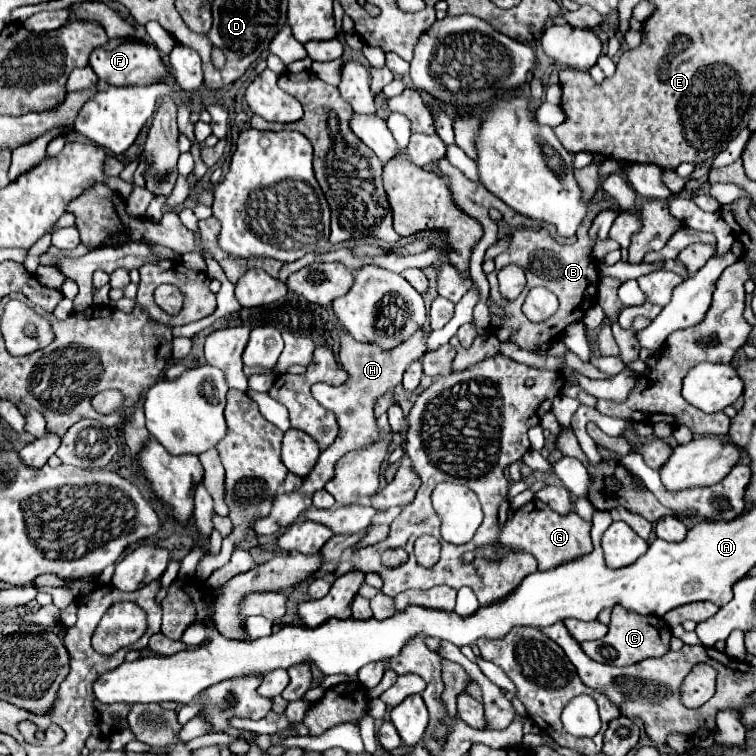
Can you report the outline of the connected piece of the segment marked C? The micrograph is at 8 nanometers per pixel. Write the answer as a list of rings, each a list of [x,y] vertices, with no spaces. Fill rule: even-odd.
[[[615,606],[611,612],[609,632],[601,640],[581,644],[581,648],[595,662],[613,664],[613,666],[629,666],[629,664],[637,664],[645,658],[657,658],[657,656],[667,654],[669,652],[669,640],[671,640],[671,630],[663,618],[641,616],[637,612],[625,610],[623,606]]]

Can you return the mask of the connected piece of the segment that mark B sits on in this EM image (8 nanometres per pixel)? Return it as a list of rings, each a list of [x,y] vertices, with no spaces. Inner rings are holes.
[[[593,200],[589,206],[587,216],[583,218],[581,228],[578,229],[578,238],[575,244],[571,246],[561,246],[557,244],[557,240],[547,232],[547,230],[531,230],[531,228],[523,228],[513,232],[511,236],[511,246],[499,254],[495,258],[495,270],[487,276],[489,284],[491,284],[491,298],[495,302],[499,302],[499,306],[503,306],[507,310],[507,320],[499,320],[497,316],[493,316],[493,328],[513,328],[515,334],[511,336],[513,342],[517,342],[521,348],[533,350],[535,346],[543,346],[549,342],[555,342],[561,338],[563,330],[567,324],[571,324],[573,320],[581,320],[583,314],[597,302],[597,282],[599,282],[599,264],[593,256],[593,246],[595,242],[589,238],[589,228],[593,224],[593,220],[597,218],[599,212],[603,210],[611,210],[613,204],[609,200]],[[507,264],[519,264],[521,268],[527,270],[527,286],[525,290],[517,296],[517,300],[503,300],[499,296],[499,284],[497,284],[497,272],[507,266]],[[545,284],[545,288],[549,288],[557,298],[559,298],[559,308],[553,316],[549,316],[543,322],[531,322],[523,312],[523,300],[529,292],[529,288],[533,286],[541,286]]]

